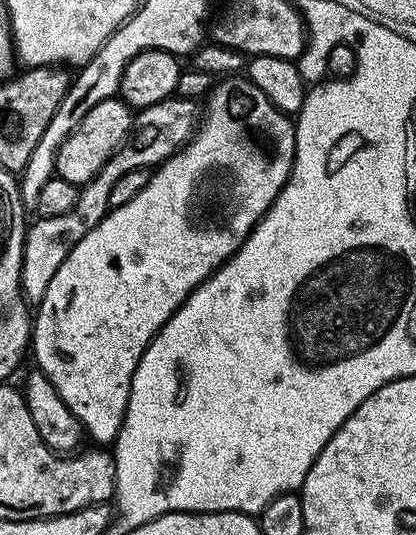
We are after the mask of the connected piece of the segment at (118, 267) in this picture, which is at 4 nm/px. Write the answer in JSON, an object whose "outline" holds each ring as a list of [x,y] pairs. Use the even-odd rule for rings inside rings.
{"outline":[[[224,77],[224,78],[221,78],[221,79],[220,79],[220,80],[219,80],[219,82],[217,82],[217,83],[216,83],[216,84],[215,84],[215,86],[213,86],[213,88],[212,88],[212,90],[211,90],[211,91],[209,91],[209,92],[208,92],[208,94],[207,94],[207,96],[206,96],[206,104],[207,104],[207,103],[208,103],[208,108],[206,108],[206,109],[205,109],[205,111],[204,111],[204,108],[203,108],[203,111],[202,111],[202,118],[201,118],[201,119],[200,119],[200,120],[199,120],[199,123],[198,123],[198,126],[197,126],[197,128],[196,128],[196,130],[195,130],[195,131],[193,131],[193,132],[192,132],[192,138],[191,138],[191,139],[189,139],[189,140],[188,140],[188,142],[187,142],[187,143],[185,143],[185,144],[184,144],[184,146],[183,146],[183,147],[181,147],[181,148],[180,148],[180,150],[179,150],[179,151],[177,151],[177,152],[176,152],[176,154],[174,154],[174,155],[171,155],[171,156],[170,156],[170,158],[168,158],[168,160],[167,160],[167,161],[165,161],[165,163],[161,163],[161,164],[160,164],[160,166],[159,166],[159,167],[157,167],[157,168],[155,168],[155,170],[153,170],[153,171],[152,171],[152,172],[151,172],[151,174],[149,174],[149,176],[148,176],[148,184],[147,184],[147,185],[145,185],[145,187],[143,187],[143,189],[141,189],[141,190],[140,190],[140,191],[139,191],[139,192],[138,192],[138,193],[137,193],[137,195],[135,195],[135,196],[134,196],[134,198],[133,198],[133,199],[131,199],[131,200],[130,200],[130,201],[126,201],[126,205],[122,205],[122,206],[121,206],[121,207],[113,207],[113,208],[111,208],[111,210],[109,210],[109,211],[108,211],[108,212],[107,212],[107,214],[105,214],[105,216],[104,216],[104,220],[102,220],[102,221],[101,221],[101,222],[100,222],[100,223],[99,223],[99,224],[98,224],[98,226],[97,226],[97,227],[95,227],[95,228],[94,228],[94,229],[90,229],[90,233],[86,233],[86,235],[85,235],[85,236],[84,236],[84,237],[82,237],[82,239],[81,239],[81,240],[80,240],[80,241],[78,241],[78,243],[77,243],[77,244],[76,244],[76,245],[74,245],[74,247],[73,247],[73,251],[72,251],[72,252],[71,252],[71,253],[69,253],[69,255],[68,255],[68,256],[67,256],[67,257],[66,257],[66,259],[65,259],[65,260],[64,260],[64,261],[63,261],[63,263],[62,263],[62,265],[61,265],[61,267],[60,267],[60,268],[59,268],[59,269],[58,269],[58,271],[57,271],[57,272],[56,272],[56,273],[54,273],[54,277],[53,277],[53,280],[52,280],[52,281],[50,281],[50,283],[49,283],[49,287],[48,287],[48,288],[46,288],[46,289],[45,289],[45,297],[44,297],[44,299],[41,299],[41,300],[39,300],[39,303],[38,303],[38,307],[40,307],[40,312],[39,312],[39,311],[38,311],[38,310],[37,310],[37,311],[36,311],[36,312],[35,312],[35,315],[34,315],[34,322],[33,322],[33,324],[32,324],[32,341],[31,341],[31,344],[30,344],[30,351],[31,351],[31,354],[33,354],[33,353],[34,353],[34,354],[36,354],[36,363],[35,363],[35,366],[36,366],[36,367],[37,367],[37,368],[38,368],[38,370],[39,370],[39,371],[40,371],[40,372],[42,372],[42,374],[43,374],[43,375],[45,375],[45,377],[46,377],[46,378],[48,378],[48,380],[50,380],[50,382],[51,382],[51,383],[52,383],[52,384],[53,384],[53,385],[54,385],[54,389],[58,389],[58,397],[62,397],[62,401],[66,401],[66,405],[67,405],[67,406],[68,406],[68,407],[69,407],[69,409],[70,409],[70,410],[71,410],[71,411],[72,411],[72,412],[74,412],[74,414],[75,414],[75,415],[77,415],[77,416],[78,416],[78,417],[79,417],[79,418],[80,418],[80,421],[81,421],[81,423],[83,423],[83,424],[84,424],[84,429],[85,429],[85,432],[87,432],[87,434],[88,434],[88,435],[89,435],[89,436],[91,436],[91,438],[92,438],[92,435],[93,435],[93,437],[94,437],[94,438],[96,438],[96,439],[97,439],[97,441],[98,441],[98,442],[100,442],[100,443],[97,443],[97,444],[100,444],[100,445],[112,445],[112,444],[115,444],[115,441],[116,441],[116,434],[117,434],[117,433],[119,433],[119,431],[120,431],[120,426],[121,426],[121,425],[122,425],[122,421],[123,421],[123,420],[124,420],[124,411],[125,411],[125,409],[126,409],[126,408],[128,408],[128,394],[129,394],[129,393],[130,393],[130,389],[131,389],[131,388],[132,388],[132,378],[133,378],[133,377],[134,377],[134,369],[135,369],[135,368],[136,368],[136,366],[137,366],[137,365],[138,365],[138,361],[139,361],[139,360],[140,360],[140,358],[141,358],[141,357],[142,357],[142,353],[146,353],[146,349],[147,349],[147,348],[148,348],[148,346],[149,346],[149,345],[150,345],[150,341],[151,341],[151,340],[152,340],[152,339],[153,339],[153,338],[154,338],[154,336],[155,336],[155,335],[156,335],[156,334],[158,334],[158,332],[160,332],[160,330],[161,330],[161,329],[163,329],[163,328],[164,328],[164,326],[165,326],[165,325],[166,325],[166,321],[170,321],[170,320],[171,320],[171,319],[172,319],[172,315],[173,315],[173,314],[174,314],[174,312],[175,312],[175,311],[176,311],[176,310],[177,310],[177,309],[178,309],[178,308],[179,308],[179,307],[181,307],[181,306],[182,306],[182,305],[183,305],[183,304],[184,304],[184,303],[185,303],[185,301],[186,301],[186,300],[188,300],[188,296],[189,296],[189,295],[191,295],[191,294],[192,294],[192,292],[193,292],[193,291],[195,291],[195,290],[196,290],[196,288],[197,288],[197,287],[199,287],[199,286],[200,286],[200,284],[201,284],[201,283],[203,283],[203,282],[204,282],[204,280],[205,280],[205,279],[207,279],[207,278],[208,278],[208,276],[209,276],[209,275],[211,275],[211,274],[212,274],[212,272],[213,272],[213,271],[216,271],[216,270],[217,270],[217,269],[219,269],[219,268],[220,268],[220,265],[221,265],[221,263],[223,263],[223,262],[225,262],[225,261],[227,261],[227,260],[229,260],[229,259],[231,259],[231,257],[232,257],[232,255],[233,255],[233,253],[234,253],[234,252],[236,252],[236,250],[238,250],[238,248],[240,248],[240,247],[241,247],[241,245],[243,245],[243,244],[244,244],[244,243],[245,243],[245,242],[246,242],[246,240],[247,240],[247,239],[248,239],[248,234],[249,234],[249,233],[250,233],[250,232],[251,232],[251,231],[252,231],[252,228],[253,228],[253,227],[255,227],[255,226],[256,226],[256,224],[257,224],[257,223],[259,223],[259,221],[260,221],[260,219],[261,219],[261,218],[262,218],[262,217],[263,217],[263,215],[264,215],[264,214],[266,214],[266,213],[267,213],[267,211],[268,211],[268,210],[269,210],[269,209],[271,209],[271,208],[272,208],[272,203],[273,203],[273,202],[274,202],[274,200],[275,200],[275,199],[276,199],[276,198],[277,198],[277,197],[279,197],[279,195],[280,195],[280,190],[281,190],[281,189],[283,189],[283,187],[285,187],[285,186],[286,186],[286,184],[287,184],[287,183],[288,183],[288,178],[289,178],[289,177],[290,177],[290,173],[291,173],[291,172],[292,172],[292,165],[291,165],[291,163],[292,163],[292,162],[293,162],[293,161],[294,161],[294,157],[295,157],[295,149],[294,149],[294,145],[295,145],[295,131],[296,131],[296,124],[295,124],[295,122],[293,122],[293,120],[292,120],[292,119],[291,119],[291,118],[289,118],[289,116],[287,116],[287,115],[285,115],[285,114],[284,114],[284,112],[283,112],[283,111],[280,111],[280,110],[278,110],[278,108],[276,108],[276,107],[275,107],[275,106],[274,106],[274,105],[273,105],[273,103],[272,103],[272,102],[270,102],[270,101],[269,101],[269,99],[268,99],[268,98],[267,98],[267,97],[266,97],[266,93],[262,93],[262,89],[258,89],[258,85],[254,85],[254,84],[253,84],[253,83],[251,83],[251,81],[249,81],[249,80],[248,80],[248,78],[247,78],[247,77]],[[279,131],[281,131],[281,133],[282,133],[282,134],[284,134],[284,143],[285,143],[285,145],[286,145],[286,149],[285,149],[285,151],[284,151],[284,152],[282,152],[282,153],[281,153],[281,155],[280,155],[280,159],[281,159],[281,161],[282,161],[282,162],[284,162],[284,164],[282,164],[282,165],[281,165],[281,167],[271,167],[271,165],[270,165],[270,164],[268,164],[268,163],[256,163],[256,151],[257,151],[257,153],[258,153],[258,154],[260,154],[260,155],[264,155],[264,154],[266,154],[266,153],[267,153],[267,151],[268,151],[268,147],[267,147],[267,145],[266,145],[266,144],[264,144],[264,143],[272,143],[272,142],[274,142],[274,141],[275,141],[275,139],[276,139],[276,134],[278,134],[278,133],[279,133]]]}

